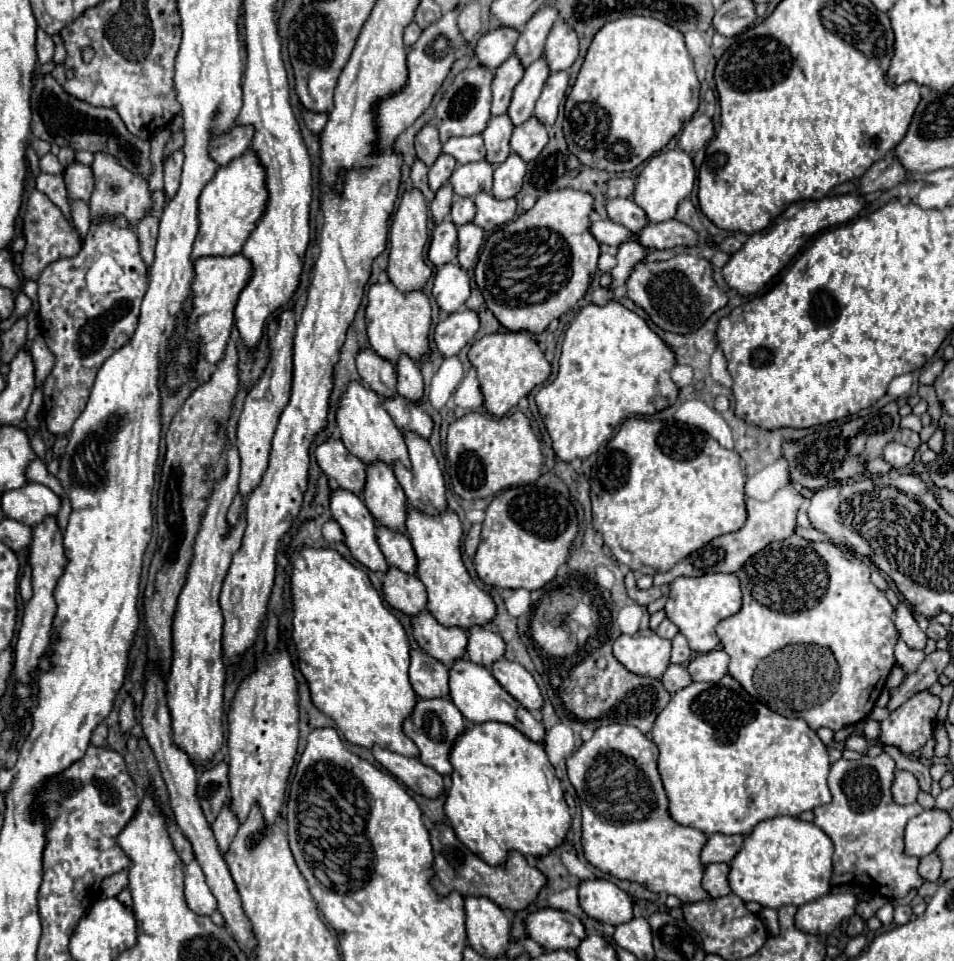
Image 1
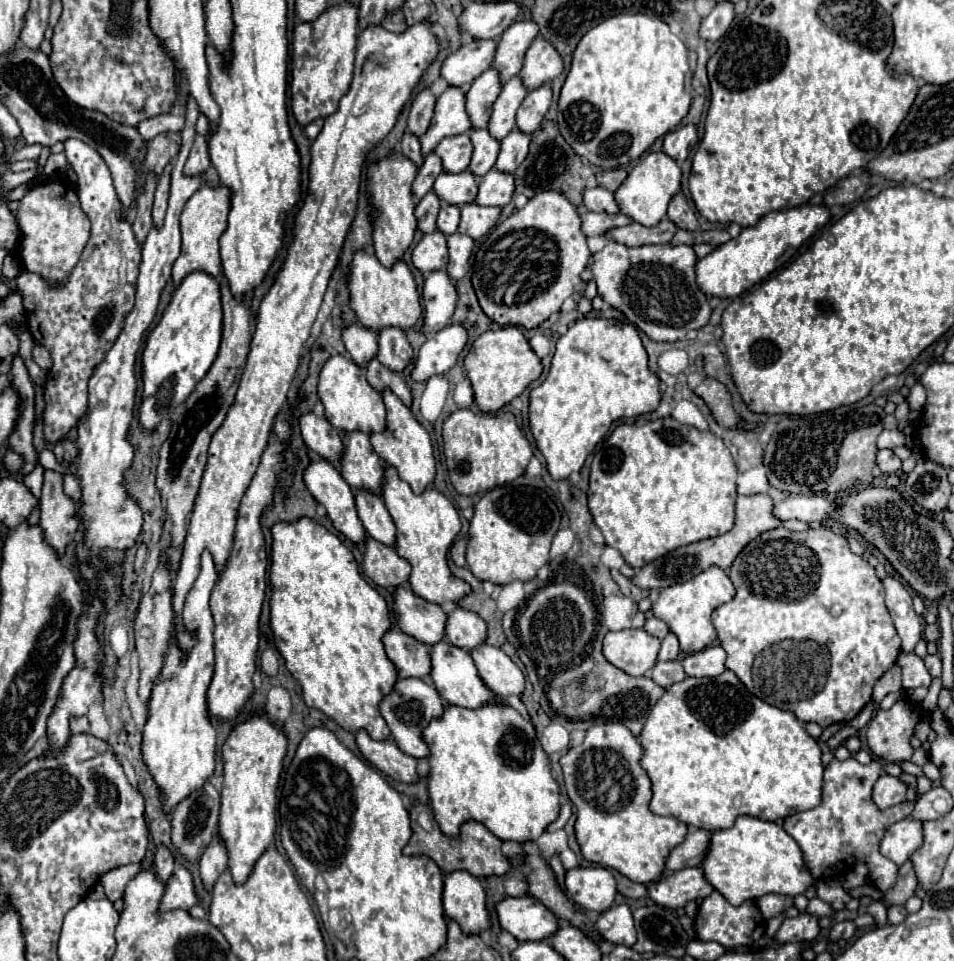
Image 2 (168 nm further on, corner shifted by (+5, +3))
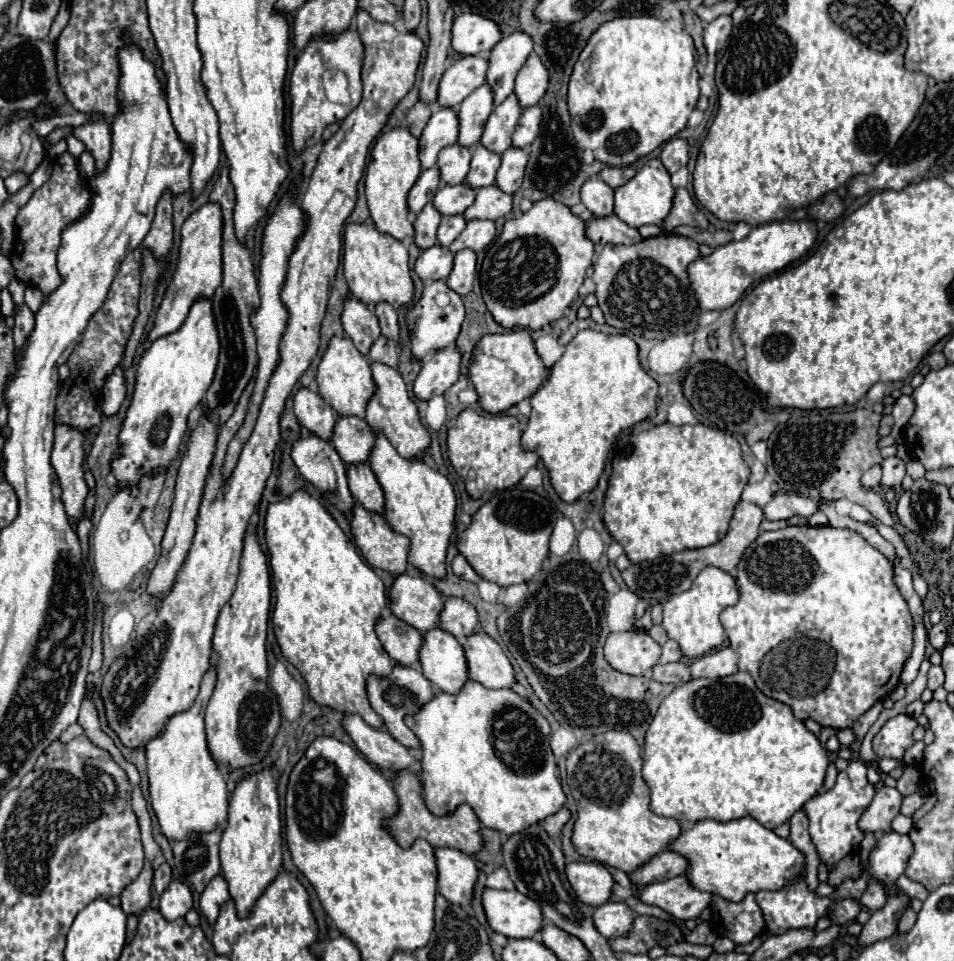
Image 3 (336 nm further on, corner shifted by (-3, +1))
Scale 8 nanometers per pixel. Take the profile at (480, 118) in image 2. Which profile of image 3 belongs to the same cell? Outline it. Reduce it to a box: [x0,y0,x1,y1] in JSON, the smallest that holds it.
[457,83,493,147]

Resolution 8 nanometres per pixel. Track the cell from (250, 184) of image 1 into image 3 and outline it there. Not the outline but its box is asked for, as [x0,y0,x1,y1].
[147,203,223,341]

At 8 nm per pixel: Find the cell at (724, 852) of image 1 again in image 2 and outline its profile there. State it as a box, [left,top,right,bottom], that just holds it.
[665,829,711,871]

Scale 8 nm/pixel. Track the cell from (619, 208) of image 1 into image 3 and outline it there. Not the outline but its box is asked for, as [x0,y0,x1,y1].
[581,177,615,217]

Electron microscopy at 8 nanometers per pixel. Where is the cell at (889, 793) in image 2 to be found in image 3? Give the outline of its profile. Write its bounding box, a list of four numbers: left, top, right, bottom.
[859,785,903,833]

